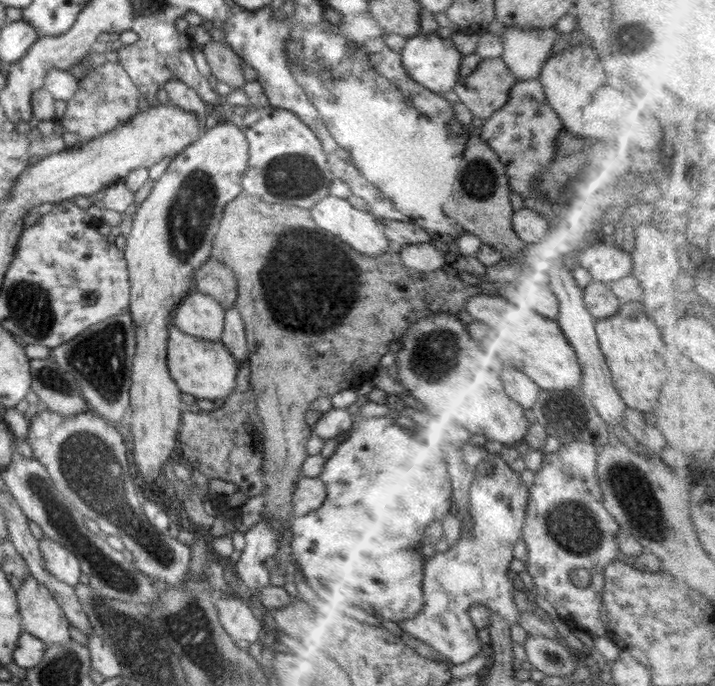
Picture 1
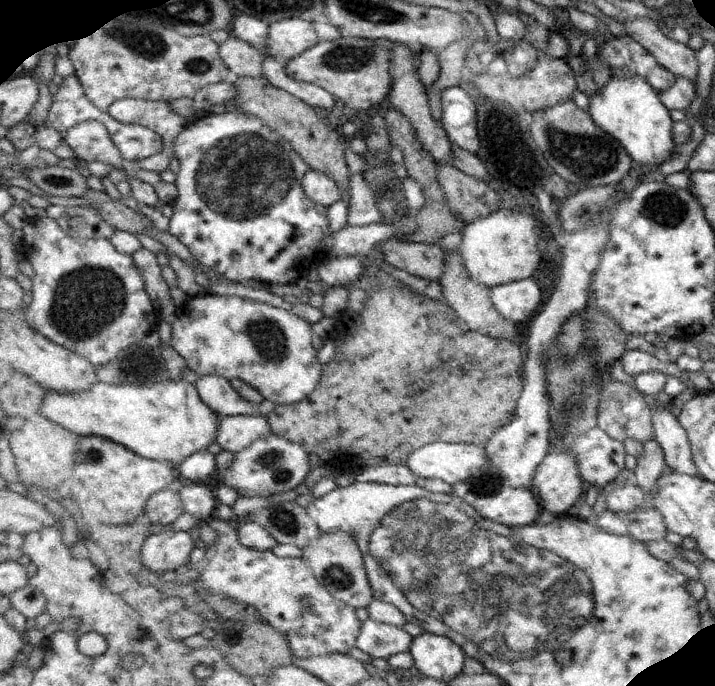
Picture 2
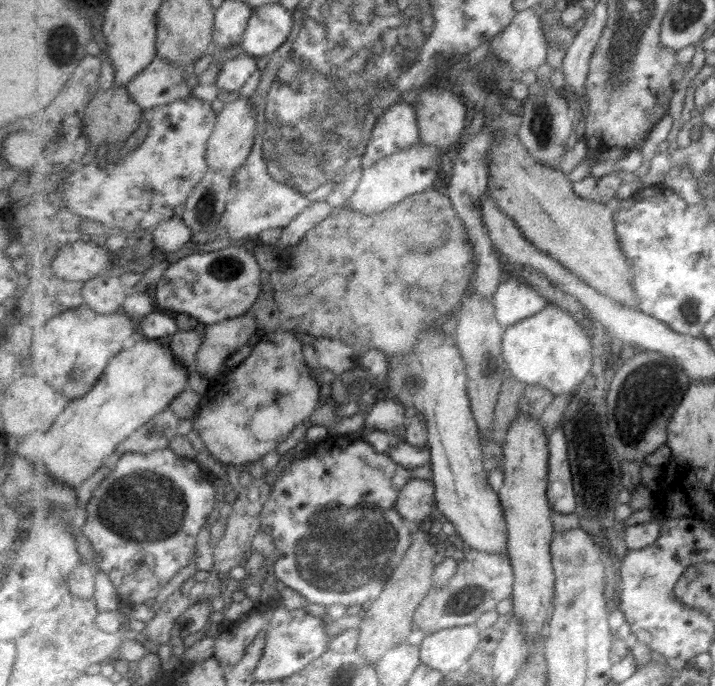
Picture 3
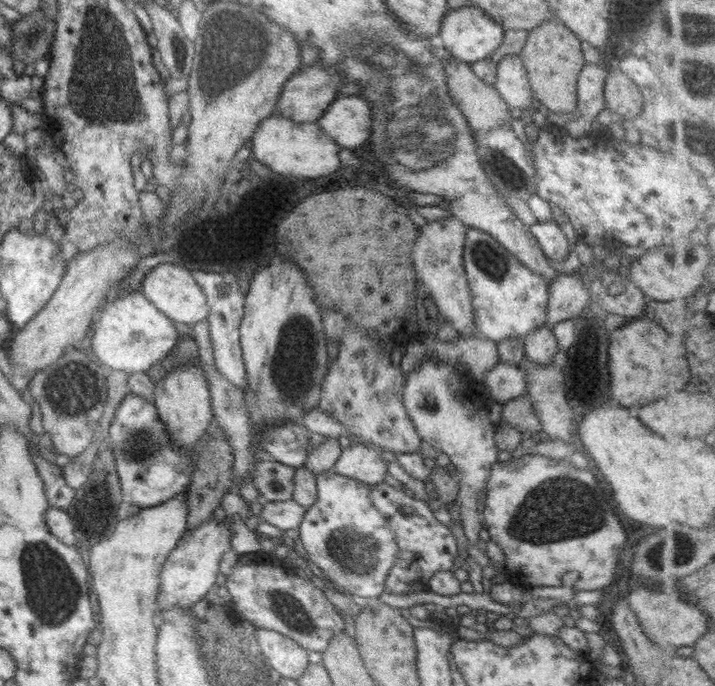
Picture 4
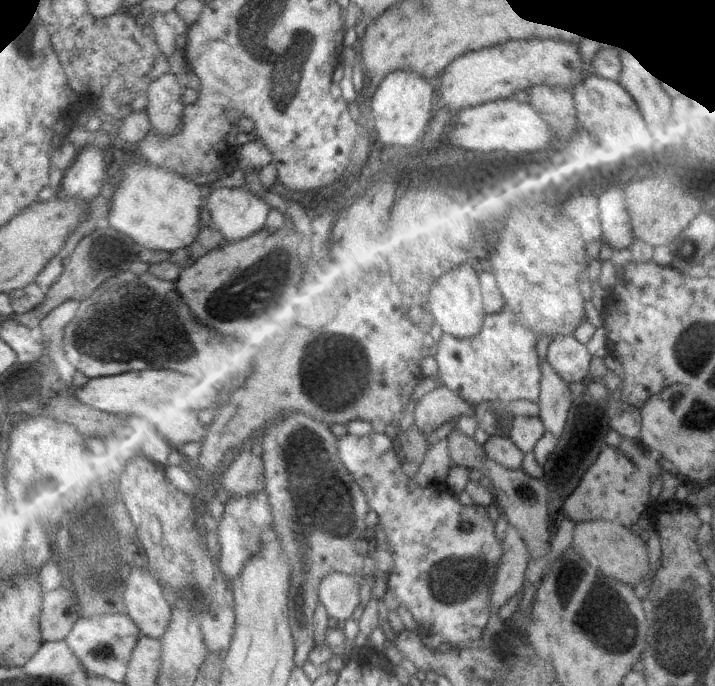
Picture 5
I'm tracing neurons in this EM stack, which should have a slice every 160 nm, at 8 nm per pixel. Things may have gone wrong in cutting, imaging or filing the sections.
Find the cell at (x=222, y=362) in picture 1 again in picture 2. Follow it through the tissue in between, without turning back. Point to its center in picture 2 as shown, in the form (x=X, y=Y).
(x=503, y=246)

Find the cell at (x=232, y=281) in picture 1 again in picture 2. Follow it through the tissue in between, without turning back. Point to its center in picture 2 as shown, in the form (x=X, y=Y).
(x=470, y=301)

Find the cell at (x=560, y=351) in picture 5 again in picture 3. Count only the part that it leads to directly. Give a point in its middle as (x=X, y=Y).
(x=171, y=235)

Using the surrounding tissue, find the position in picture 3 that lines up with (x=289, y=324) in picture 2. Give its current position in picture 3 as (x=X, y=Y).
(x=307, y=394)

